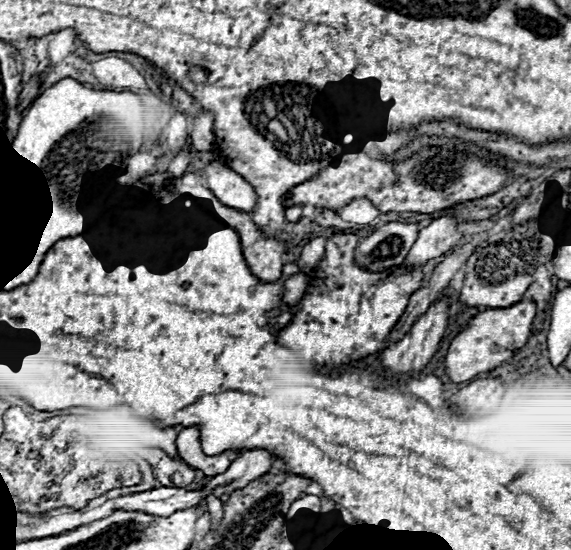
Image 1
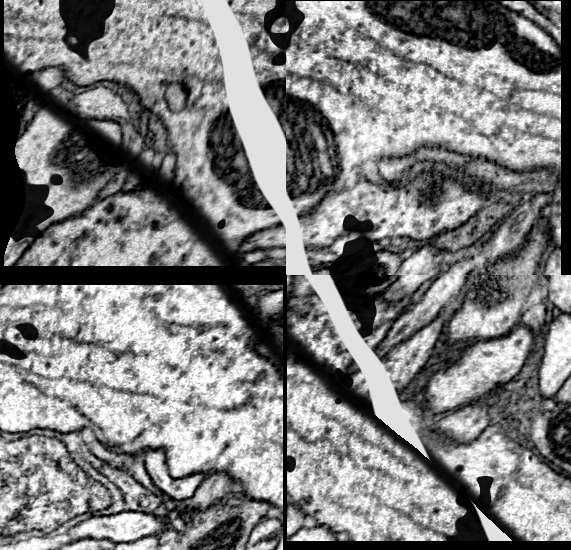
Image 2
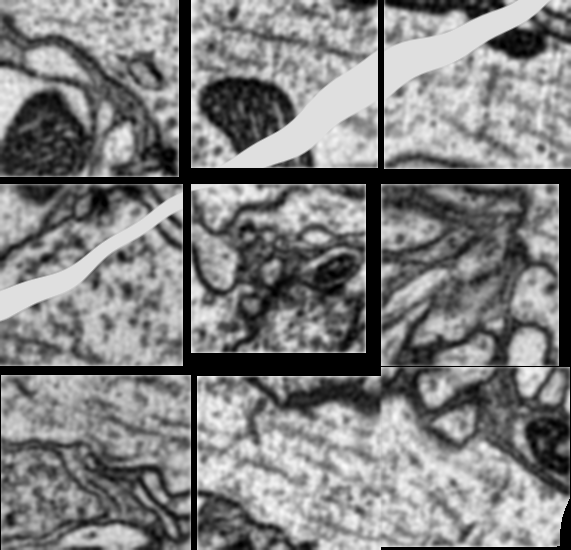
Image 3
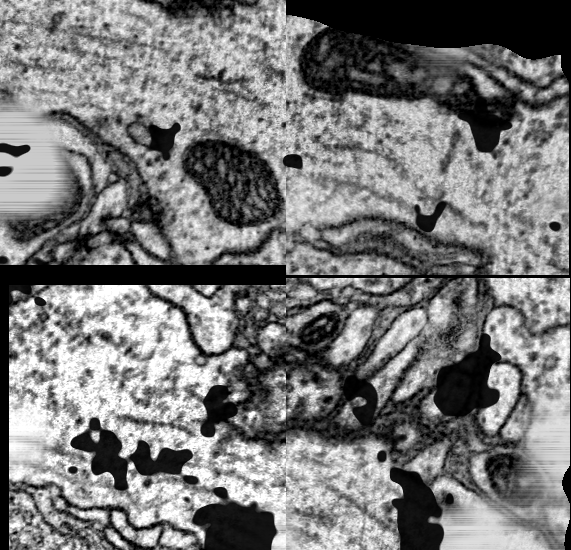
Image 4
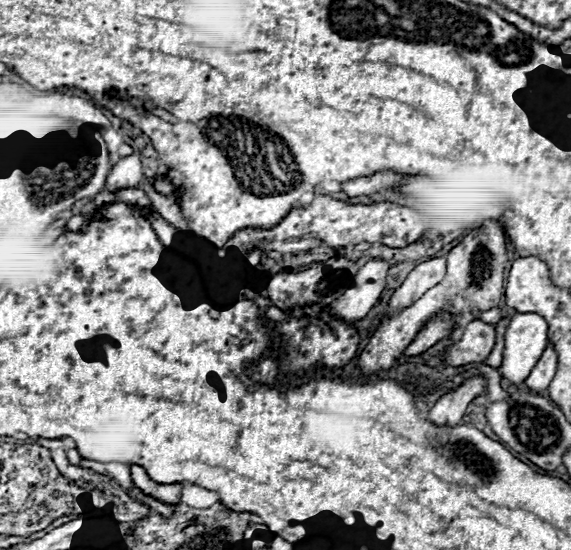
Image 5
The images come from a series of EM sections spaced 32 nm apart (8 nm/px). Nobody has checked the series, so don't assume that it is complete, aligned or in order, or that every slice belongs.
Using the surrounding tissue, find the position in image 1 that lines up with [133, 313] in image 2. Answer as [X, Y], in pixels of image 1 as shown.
[166, 300]

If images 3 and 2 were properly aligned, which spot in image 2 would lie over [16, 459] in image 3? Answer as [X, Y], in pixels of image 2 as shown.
[20, 448]

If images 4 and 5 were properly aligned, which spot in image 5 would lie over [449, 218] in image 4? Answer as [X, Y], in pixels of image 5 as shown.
[472, 160]

